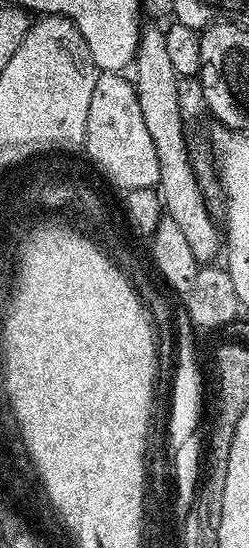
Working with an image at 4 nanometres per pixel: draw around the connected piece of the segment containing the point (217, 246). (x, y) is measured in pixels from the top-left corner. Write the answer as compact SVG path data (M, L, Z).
M150 25L141 30L138 39L138 53L134 56L132 62L132 80L134 89L138 93L138 102L140 109L144 111L144 123L148 123L148 135L152 135L152 143L156 143L156 159L160 159L160 179L156 189L164 202L164 213L172 219L172 223L180 226L180 231L185 235L188 242L188 248L192 250L192 255L196 255L199 266L210 267L219 260L220 254L224 249L224 233L214 222L214 217L210 214L208 198L206 192L200 187L198 176L194 170L192 160L192 145L186 142L186 129L182 126L182 105L178 102L178 84L180 78L178 73L172 67L172 59L168 56L168 46L165 45L165 32L161 28Z

